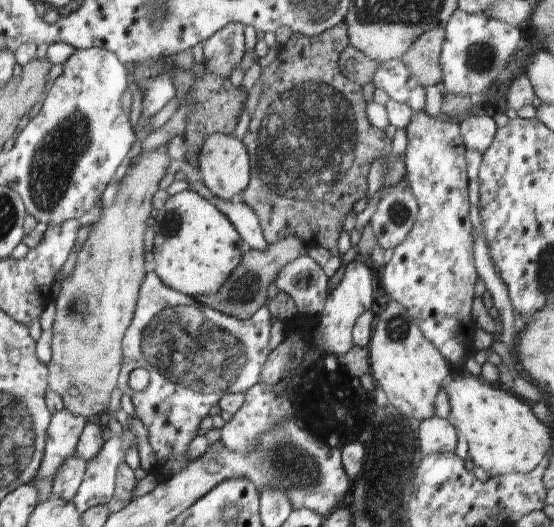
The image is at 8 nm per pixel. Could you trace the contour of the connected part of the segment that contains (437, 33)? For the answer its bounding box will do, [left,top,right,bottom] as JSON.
[401,28,445,88]

